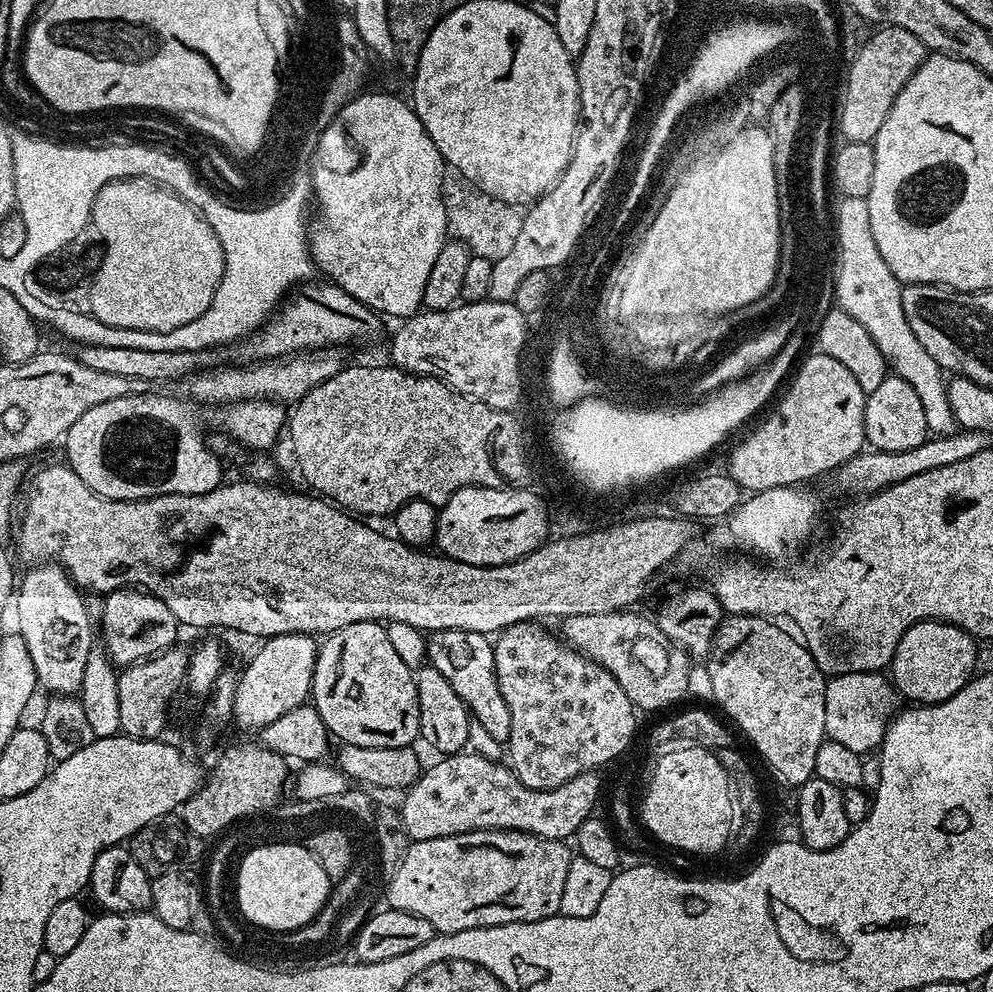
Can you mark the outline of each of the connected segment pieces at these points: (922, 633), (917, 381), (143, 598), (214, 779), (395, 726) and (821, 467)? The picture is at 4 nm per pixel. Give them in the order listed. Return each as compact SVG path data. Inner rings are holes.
M923 620L902 634L890 665L890 680L896 692L903 699L905 696L908 702L917 705L937 704L958 694L958 690L962 690L973 679L977 649L977 641L957 624Z
M843 197L835 205L836 222L838 226L837 246L840 250L840 262L837 265L834 300L837 307L850 314L855 321L861 322L866 332L874 339L884 357L887 358L889 369L910 382L910 386L918 393L921 399L922 410L925 411L926 422L929 431L933 435L951 435L955 431L956 423L953 418L953 411L950 410L949 398L947 393L947 383L943 369L940 364L934 361L927 353L922 342L918 341L914 332L910 330L910 324L906 321L906 314L903 313L901 290L902 285L896 275L886 265L882 258L882 250L878 250L878 242L874 242L874 230L870 230L870 210L868 201L865 198Z
M133 587L107 593L98 613L98 632L104 635L102 647L108 659L117 666L137 664L139 660L148 660L173 647L177 643L176 628L178 621L174 614L170 614L170 606L166 606L166 602Z
M259 742L240 744L237 748L228 748L216 760L212 773L207 773L206 782L182 806L182 819L195 836L209 838L219 837L228 830L235 817L246 811L252 818L264 812L265 799L258 798L253 804L250 794L269 796L279 789L280 780L290 767L289 761L279 756L274 750L265 748Z
M375 620L354 622L342 630L331 633L328 640L319 645L316 665L312 675L310 703L318 710L322 722L337 741L366 746L367 748L407 748L417 743L420 735L418 722L418 694L413 669L398 658L390 638L386 638L386 627Z
M819 354L807 356L803 357L802 363L795 369L790 380L792 385L789 386L788 393L781 398L780 405L732 452L730 475L745 493L755 494L771 488L807 485L807 480L812 480L815 476L827 477L835 472L838 466L842 466L842 462L854 458L865 447L866 393L862 390L862 386L858 386L854 374L850 374L850 370L842 366L842 362Z

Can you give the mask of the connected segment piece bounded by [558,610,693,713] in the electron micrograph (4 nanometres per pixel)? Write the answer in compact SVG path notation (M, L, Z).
M640 610L566 616L559 621L558 632L568 647L614 674L618 686L626 690L633 709L641 713L656 712L678 703L687 694L693 661L687 652L662 634L651 615L643 616L636 611Z

